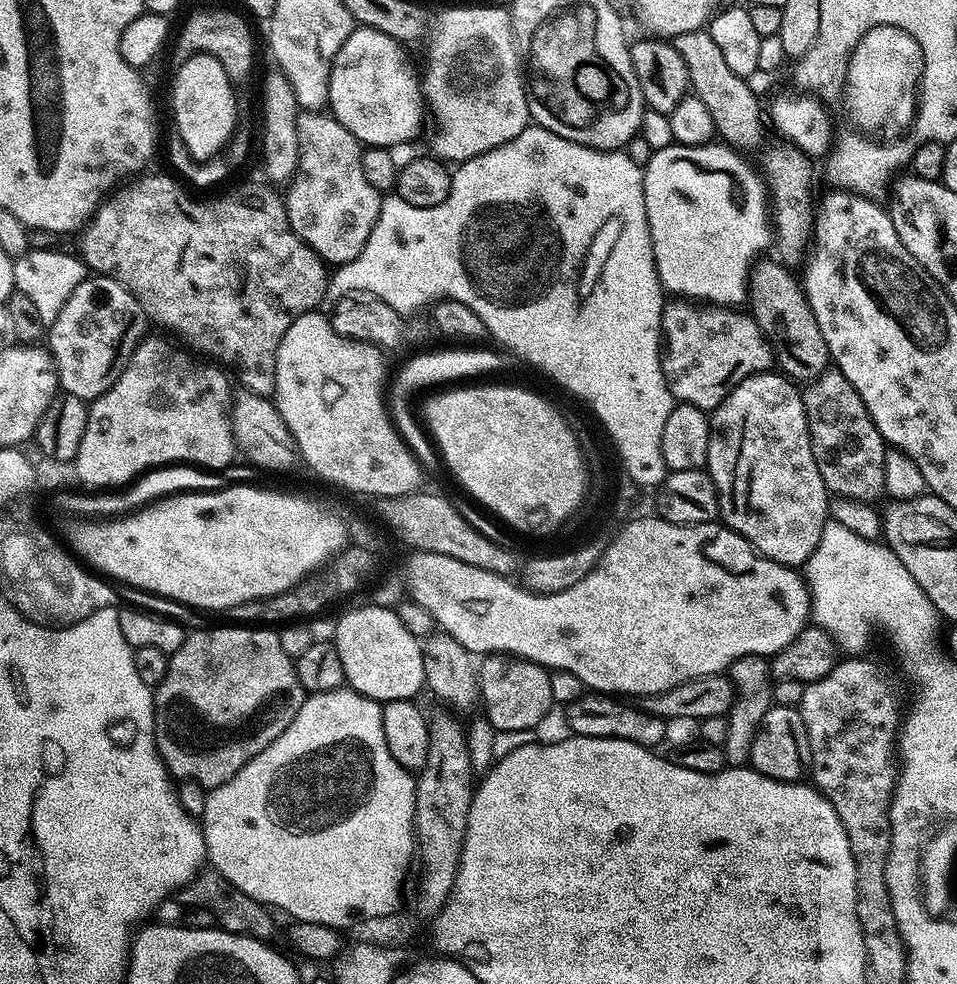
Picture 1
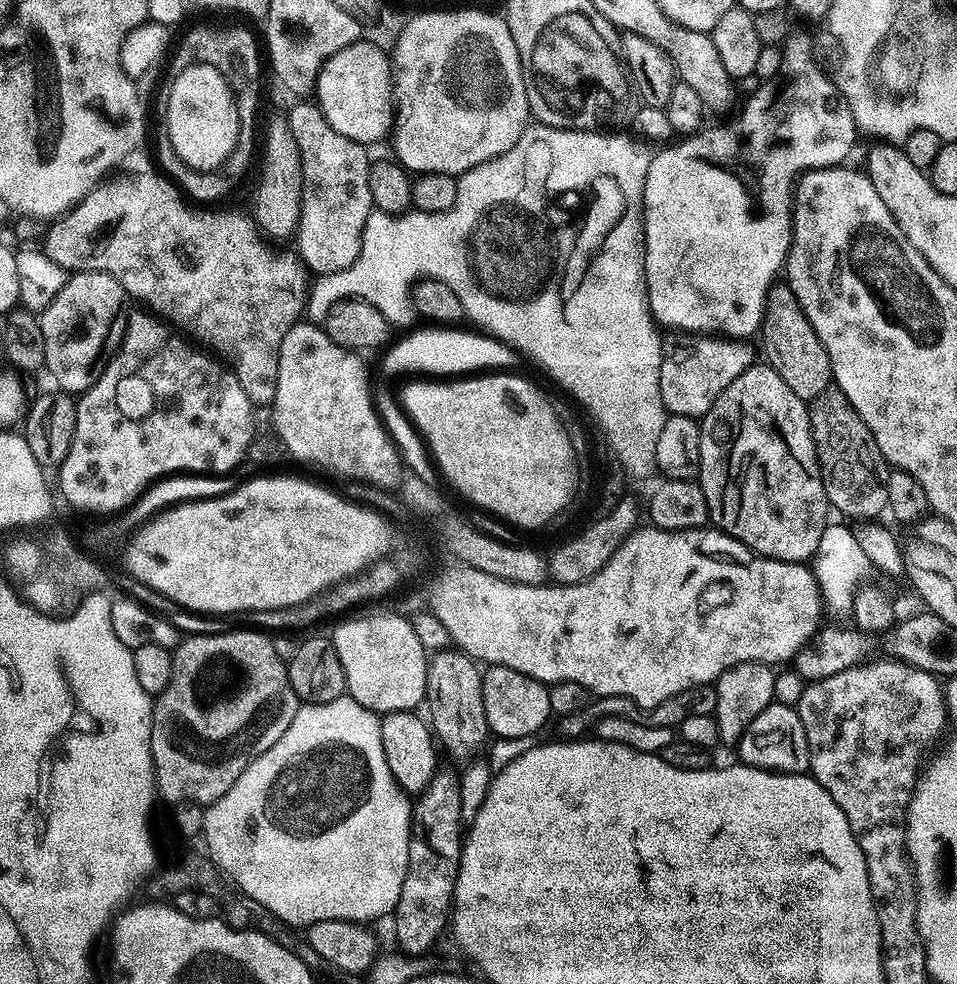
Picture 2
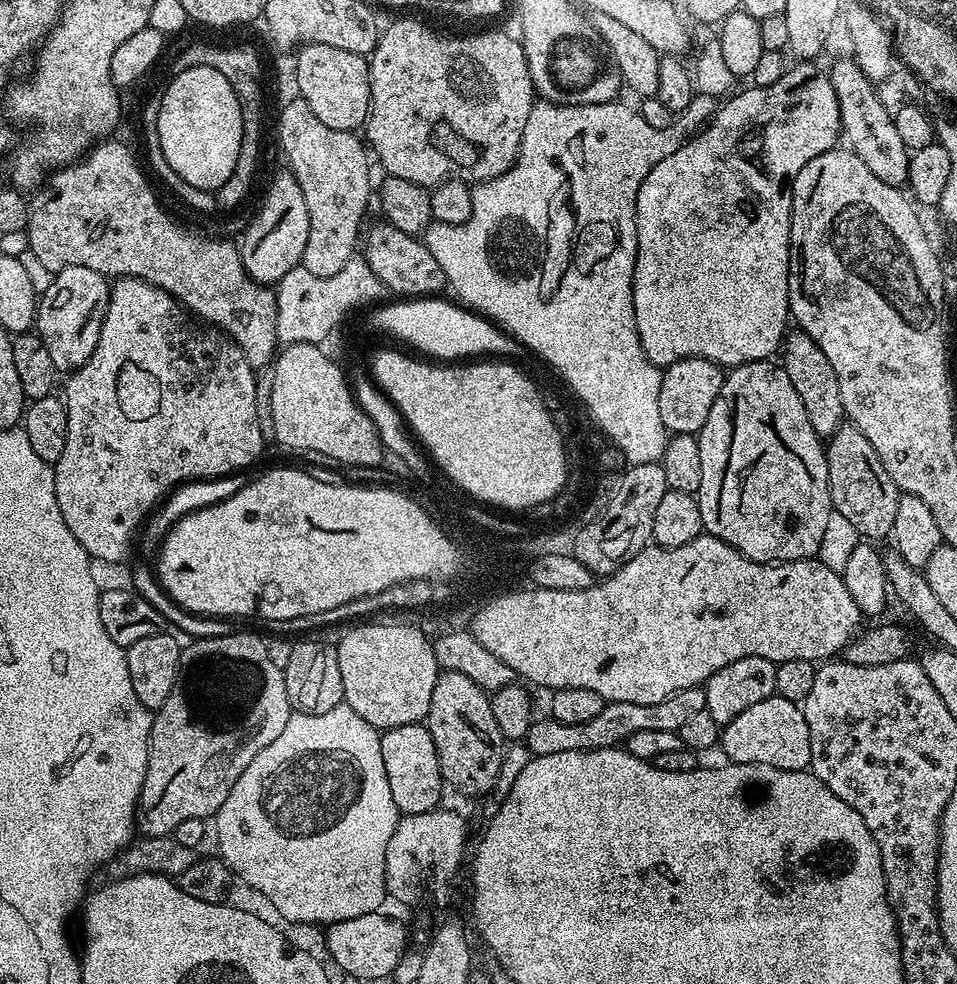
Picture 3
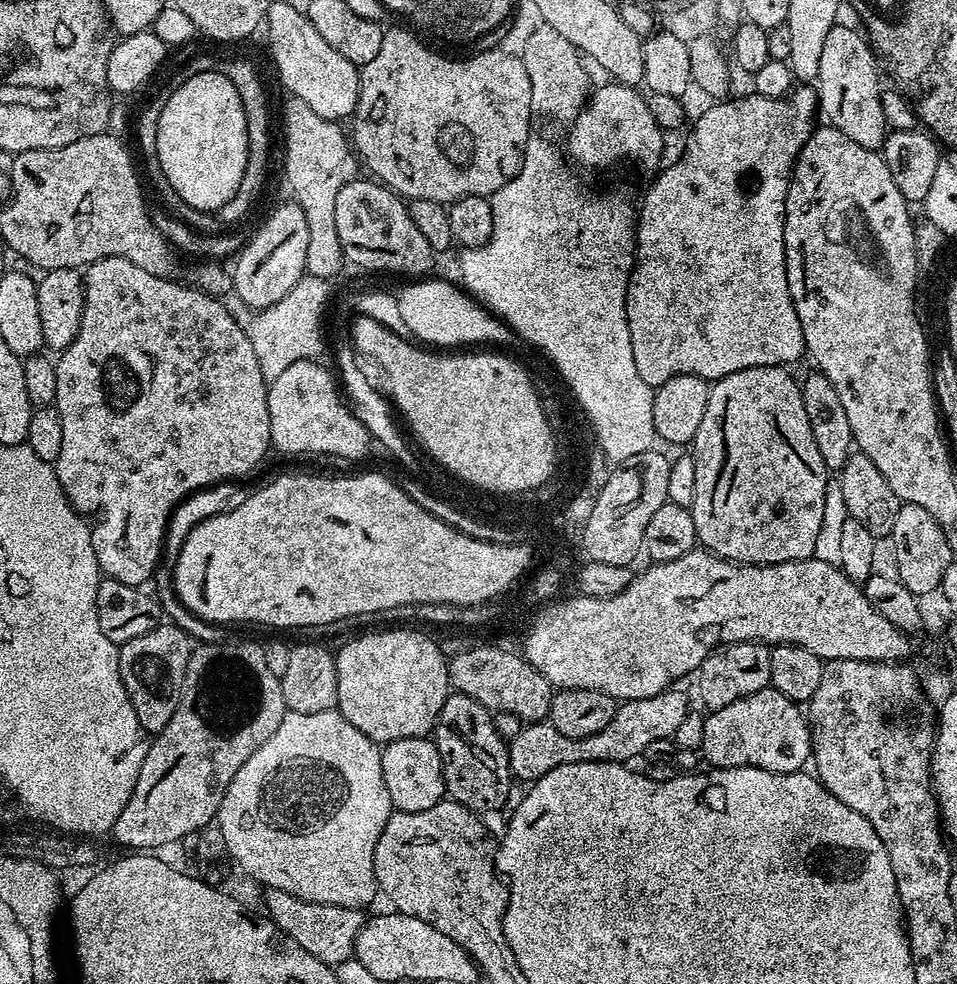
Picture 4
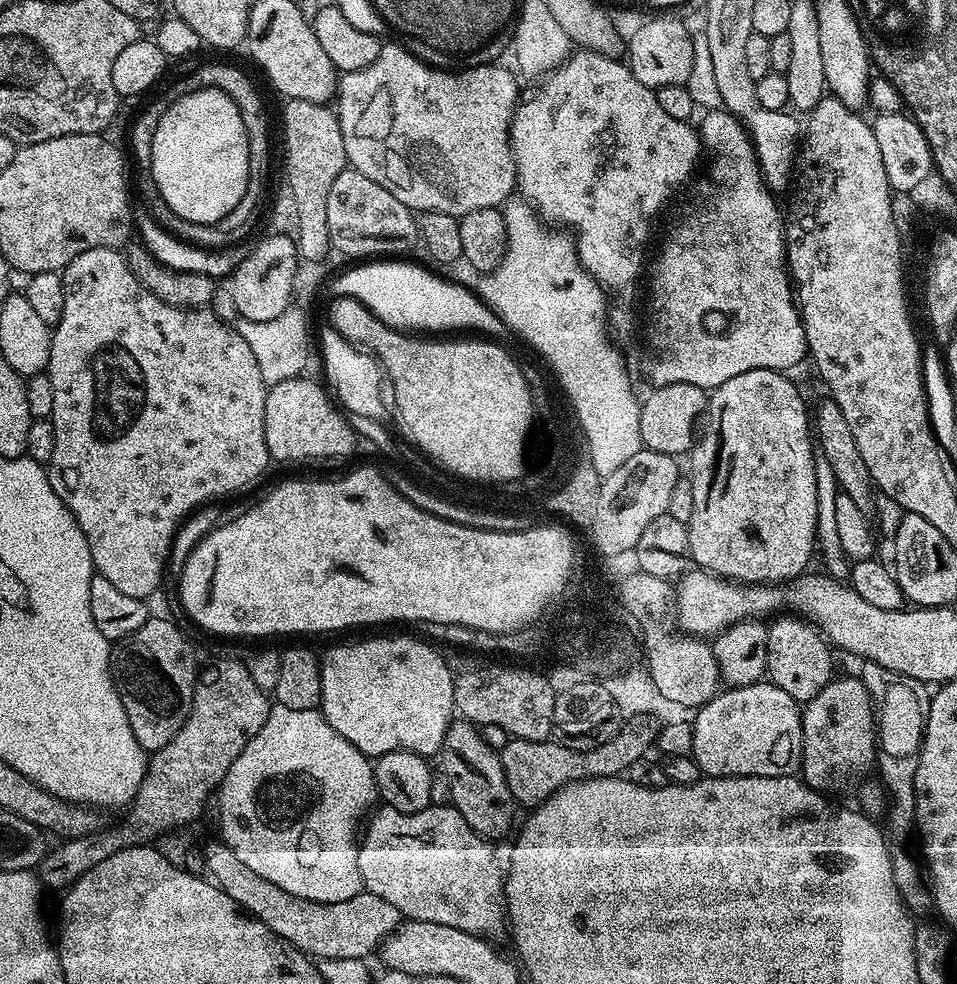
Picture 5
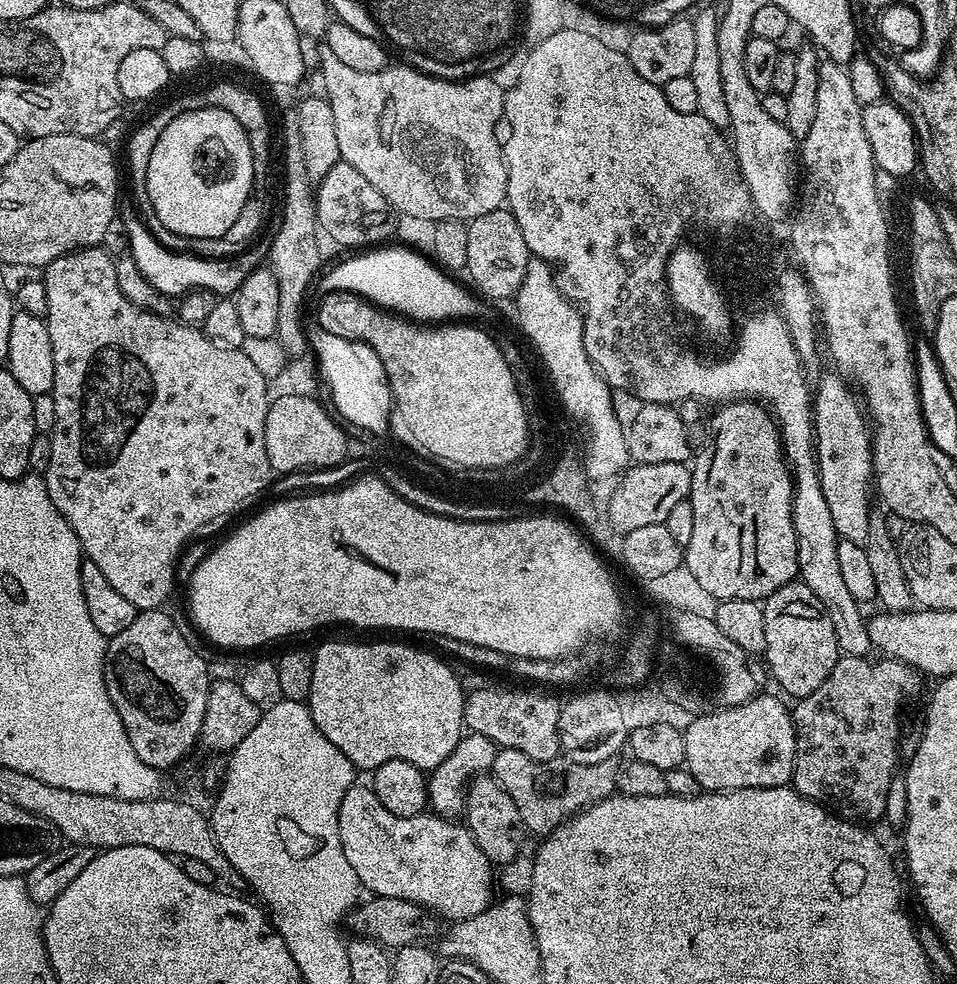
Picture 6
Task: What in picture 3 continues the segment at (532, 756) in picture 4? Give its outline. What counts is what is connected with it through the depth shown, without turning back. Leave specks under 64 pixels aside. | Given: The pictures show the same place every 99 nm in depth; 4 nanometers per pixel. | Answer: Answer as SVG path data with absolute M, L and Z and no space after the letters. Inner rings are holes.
M700 686L678 690L674 694L670 694L670 698L653 704L635 704L634 702L614 700L605 703L602 714L590 718L590 722L582 722L582 726L566 726L566 722L558 722L551 718L545 718L545 720L533 719L526 737L526 743L528 751L533 756L562 754L563 752L589 752L595 748L614 748L623 745L628 736L638 731L652 730L679 733L682 725L703 708L706 708L706 694L703 687Z

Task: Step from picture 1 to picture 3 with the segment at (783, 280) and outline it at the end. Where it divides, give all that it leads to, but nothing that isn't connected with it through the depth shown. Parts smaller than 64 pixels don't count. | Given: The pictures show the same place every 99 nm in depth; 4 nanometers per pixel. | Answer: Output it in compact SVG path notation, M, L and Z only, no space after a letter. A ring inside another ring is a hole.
M792 330L785 335L782 345L782 367L786 370L786 378L790 378L798 398L802 398L802 406L806 406L806 414L810 418L810 426L814 426L821 438L832 436L845 423L842 406L842 389L838 386L838 374L834 374L834 366L830 366L830 358L822 354L818 342L810 338L810 334Z

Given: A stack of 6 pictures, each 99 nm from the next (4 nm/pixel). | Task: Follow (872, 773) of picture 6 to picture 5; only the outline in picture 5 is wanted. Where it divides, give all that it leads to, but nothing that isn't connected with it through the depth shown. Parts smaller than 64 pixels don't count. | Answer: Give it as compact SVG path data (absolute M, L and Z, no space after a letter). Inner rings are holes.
M855 675L839 676L818 690L818 694L803 705L800 714L802 750L798 772L809 788L825 794L855 789L865 779L863 776L873 771L878 751L873 699Z

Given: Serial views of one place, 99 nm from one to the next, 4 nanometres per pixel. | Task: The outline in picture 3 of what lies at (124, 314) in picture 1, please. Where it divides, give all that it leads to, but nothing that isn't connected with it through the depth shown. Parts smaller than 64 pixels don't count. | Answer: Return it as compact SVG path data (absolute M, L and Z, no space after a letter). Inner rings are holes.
M66 266L61 272L53 275L50 286L39 297L36 305L36 335L46 342L46 350L54 361L57 373L71 374L82 367L94 354L94 346L98 346L98 334L102 334L102 322L108 309L109 277L98 274L94 270L86 270L86 266Z

